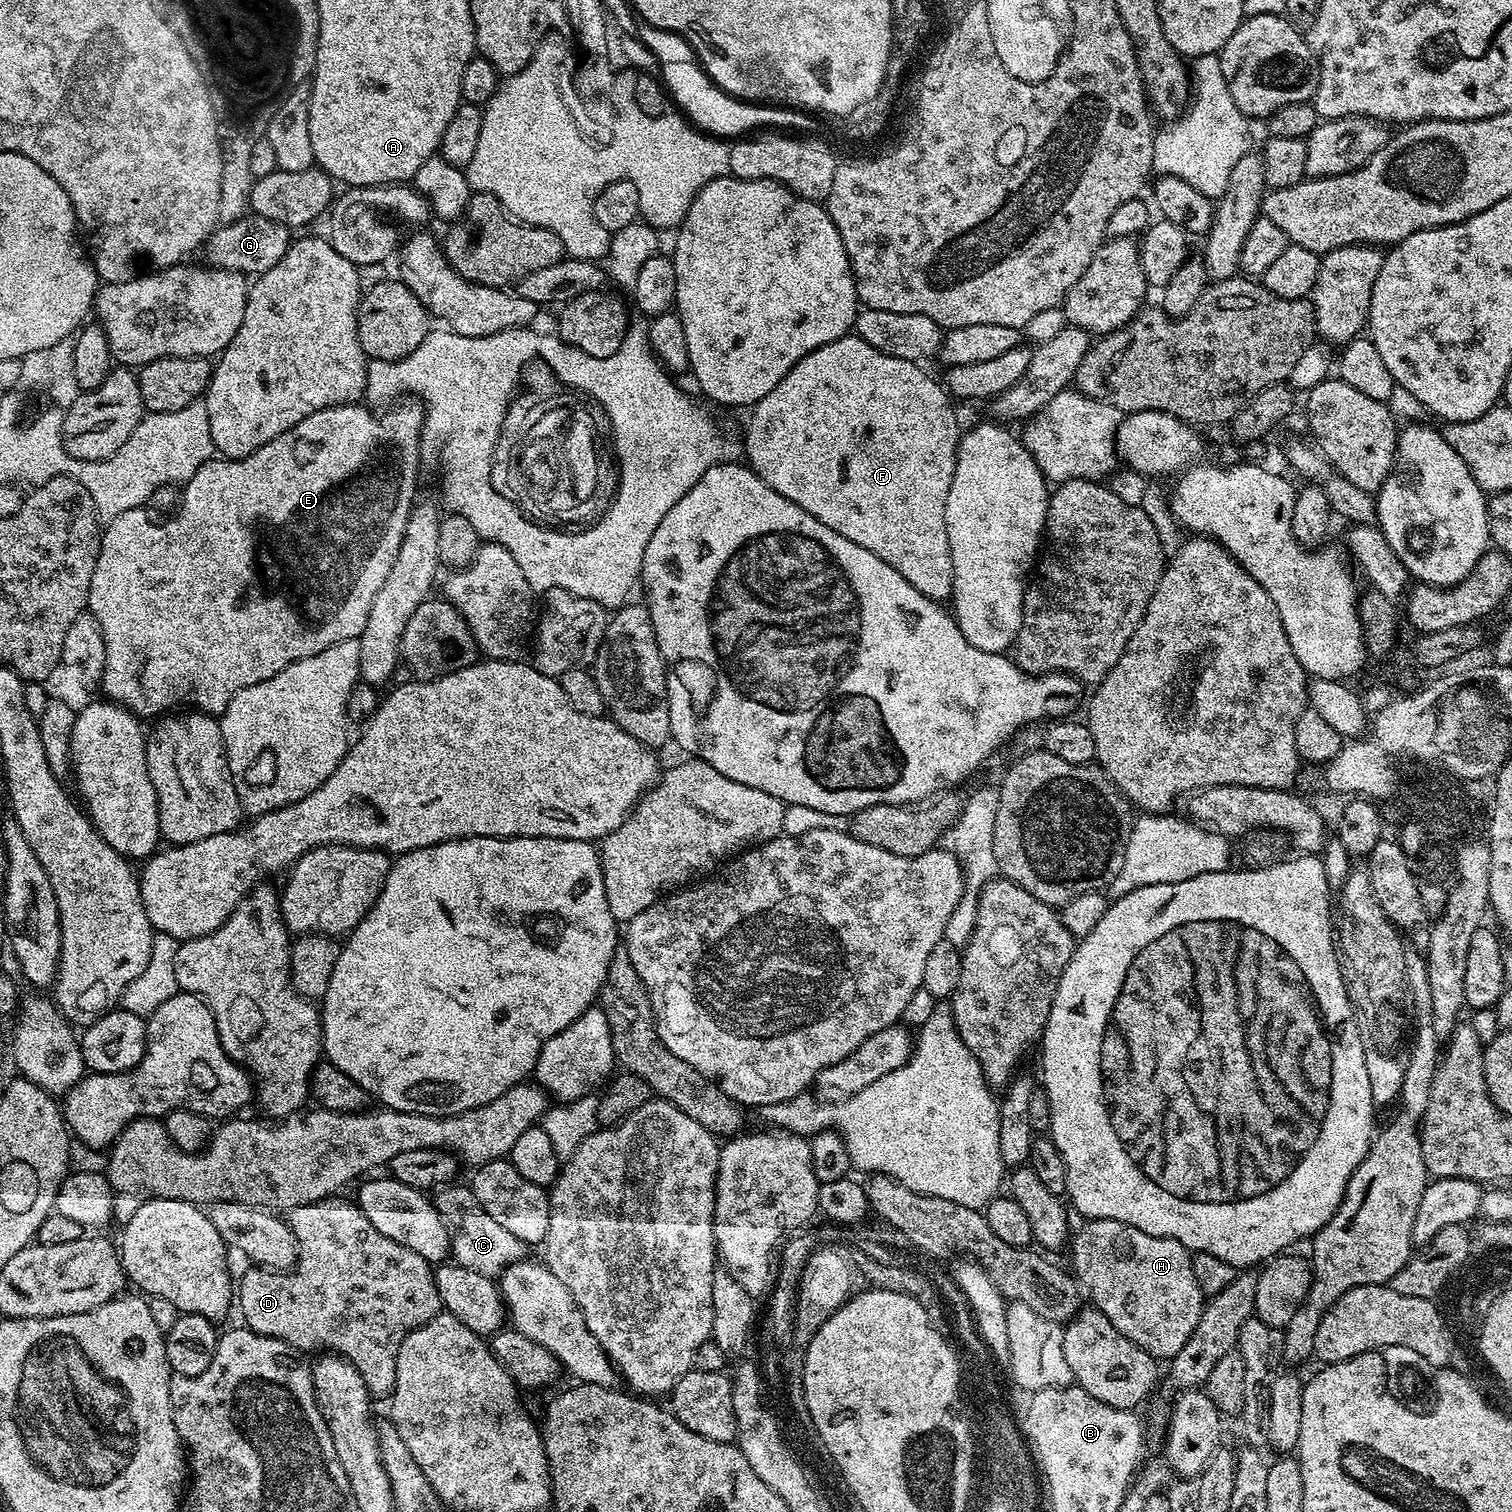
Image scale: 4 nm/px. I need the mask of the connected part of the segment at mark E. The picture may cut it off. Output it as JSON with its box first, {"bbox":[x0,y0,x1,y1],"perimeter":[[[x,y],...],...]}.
{"bbox":[87,398,424,718],"perimeter":[[[404,398],[393,408],[388,408],[385,412],[371,412],[368,408],[363,408],[363,403],[355,404],[339,404],[333,408],[323,408],[314,414],[310,414],[306,418],[302,418],[302,422],[298,422],[290,430],[286,430],[286,434],[278,434],[278,438],[274,438],[270,442],[266,442],[266,446],[262,446],[254,454],[250,454],[241,460],[229,460],[227,458],[213,458],[206,461],[198,471],[183,485],[182,491],[179,493],[179,505],[175,509],[173,520],[164,518],[159,524],[156,520],[151,520],[147,507],[139,507],[136,509],[126,510],[125,513],[118,514],[113,520],[107,521],[103,525],[102,535],[100,538],[100,549],[98,550],[98,562],[94,566],[94,578],[90,578],[90,594],[88,595],[87,611],[92,612],[94,619],[100,623],[100,636],[104,639],[104,692],[109,701],[120,705],[121,708],[127,708],[138,718],[144,716],[152,716],[151,718],[160,718],[165,714],[171,713],[175,704],[184,704],[180,706],[191,706],[193,709],[209,714],[222,714],[228,712],[228,704],[234,698],[234,694],[238,694],[238,690],[246,690],[246,686],[254,686],[258,682],[266,682],[266,678],[274,678],[274,674],[278,674],[282,670],[286,670],[286,666],[290,666],[294,662],[298,662],[302,658],[310,658],[314,654],[318,654],[322,650],[326,650],[330,646],[334,646],[338,642],[346,642],[347,640],[355,640],[360,637],[362,630],[366,630],[366,620],[370,618],[370,605],[374,602],[374,594],[378,594],[378,590],[382,590],[382,582],[386,582],[386,574],[390,574],[390,566],[394,566],[394,558],[398,558],[398,546],[402,546],[402,538],[406,530],[406,522],[408,515],[412,509],[414,501],[417,499],[416,478],[420,474],[420,460],[422,461],[422,453],[420,451],[420,434],[424,425],[424,405],[416,398]]]}

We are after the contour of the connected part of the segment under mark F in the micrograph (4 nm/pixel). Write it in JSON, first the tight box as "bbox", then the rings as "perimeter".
{"bbox":[742,334,962,602],"perimeter":[[[855,334],[838,338],[826,346],[818,346],[818,350],[799,360],[790,370],[790,374],[786,374],[786,378],[782,378],[782,382],[778,382],[778,386],[774,386],[774,390],[770,390],[770,394],[766,394],[766,398],[762,398],[751,409],[752,417],[748,420],[748,429],[745,430],[744,436],[742,435],[742,452],[746,457],[747,467],[756,472],[758,478],[762,478],[766,486],[770,486],[770,490],[778,490],[782,498],[790,498],[790,502],[794,502],[794,506],[802,506],[806,514],[814,514],[814,518],[818,518],[822,526],[830,526],[834,534],[842,534],[842,538],[882,558],[886,566],[894,566],[894,570],[898,570],[898,574],[902,574],[902,578],[906,578],[906,582],[910,582],[914,590],[926,594],[926,598],[944,602],[951,597],[954,582],[954,566],[946,522],[946,498],[950,498],[950,482],[954,482],[962,427],[960,428],[960,420],[956,417],[957,405],[953,397],[948,395],[937,377],[935,380],[930,373],[923,372],[920,368],[923,367],[915,360],[894,358],[890,354],[882,354],[882,350],[874,350],[870,342]]]}

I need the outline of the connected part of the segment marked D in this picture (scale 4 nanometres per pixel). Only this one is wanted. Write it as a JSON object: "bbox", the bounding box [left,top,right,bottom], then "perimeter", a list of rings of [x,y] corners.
{"bbox":[238,1198,442,1398],"perimeter":[[[340,1198],[310,1202],[306,1206],[298,1206],[287,1213],[288,1225],[290,1230],[294,1230],[294,1238],[298,1242],[298,1250],[300,1251],[296,1255],[296,1266],[286,1272],[278,1272],[259,1266],[249,1267],[249,1272],[241,1280],[239,1277],[238,1280],[238,1312],[240,1308],[241,1314],[244,1315],[243,1323],[250,1330],[263,1336],[278,1338],[282,1342],[294,1346],[301,1353],[316,1351],[319,1353],[323,1350],[325,1353],[344,1357],[362,1373],[365,1382],[368,1383],[369,1393],[373,1397],[384,1396],[384,1398],[388,1398],[391,1397],[396,1385],[396,1359],[406,1334],[410,1334],[418,1326],[430,1322],[442,1311],[442,1305],[438,1298],[436,1274],[433,1265],[429,1264],[426,1258],[422,1258],[422,1254],[414,1254],[414,1250],[406,1250],[406,1246],[398,1246],[398,1242],[386,1238],[386,1234],[378,1234],[378,1230],[374,1230],[374,1225],[370,1222],[370,1218],[366,1218],[366,1214],[362,1214],[359,1204],[351,1199],[348,1199],[349,1201],[336,1199]]]}

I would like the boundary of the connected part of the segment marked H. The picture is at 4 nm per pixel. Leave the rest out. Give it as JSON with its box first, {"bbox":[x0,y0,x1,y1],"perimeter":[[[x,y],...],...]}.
{"bbox":[1070,1220,1206,1362],"perimeter":[[[1088,1220],[1077,1232],[1075,1229],[1070,1240],[1071,1248],[1071,1271],[1075,1279],[1087,1295],[1088,1292],[1092,1295],[1091,1303],[1094,1307],[1106,1318],[1110,1318],[1114,1330],[1126,1334],[1130,1342],[1134,1342],[1160,1362],[1171,1361],[1178,1350],[1186,1346],[1186,1338],[1190,1338],[1190,1334],[1194,1334],[1194,1326],[1198,1326],[1206,1297],[1198,1286],[1198,1278],[1194,1278],[1193,1253],[1182,1246],[1182,1242],[1146,1234],[1126,1222]]]}

